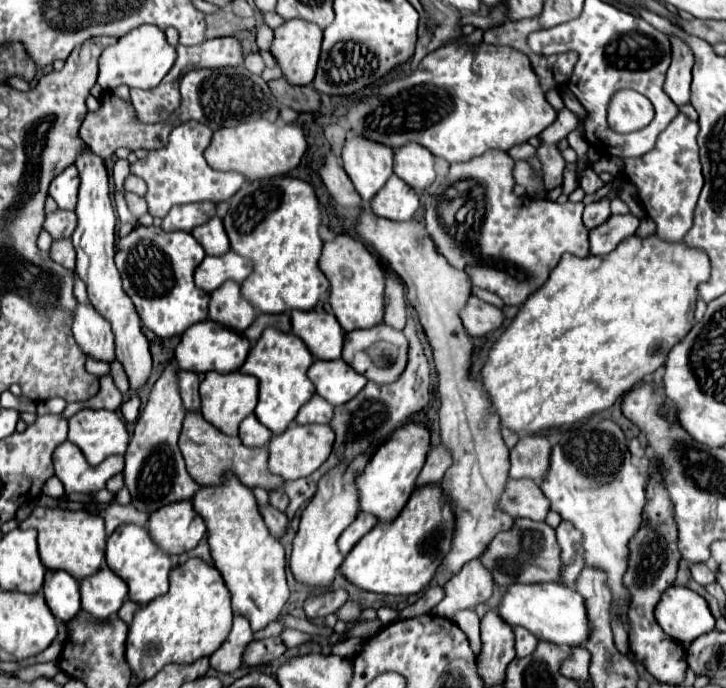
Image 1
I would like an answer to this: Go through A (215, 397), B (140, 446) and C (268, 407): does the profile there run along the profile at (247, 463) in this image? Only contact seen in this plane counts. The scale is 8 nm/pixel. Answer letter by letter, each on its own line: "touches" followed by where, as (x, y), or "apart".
A: touches (216, 426)
B: touches (181, 452)
C: apart

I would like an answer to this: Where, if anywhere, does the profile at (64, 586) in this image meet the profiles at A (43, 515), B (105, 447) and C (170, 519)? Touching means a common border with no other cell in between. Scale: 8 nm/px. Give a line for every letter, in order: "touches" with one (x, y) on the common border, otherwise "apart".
A: touches (65, 571)
B: apart
C: apart

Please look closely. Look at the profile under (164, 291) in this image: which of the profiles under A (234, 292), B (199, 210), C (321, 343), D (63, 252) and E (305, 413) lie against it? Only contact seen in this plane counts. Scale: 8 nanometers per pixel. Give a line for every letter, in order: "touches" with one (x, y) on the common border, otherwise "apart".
A: touches (208, 307)
B: touches (173, 230)
C: apart
D: apart
E: apart

